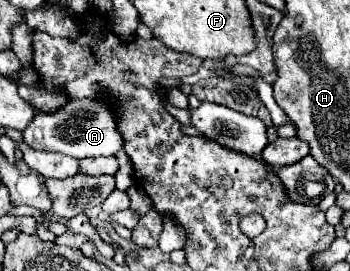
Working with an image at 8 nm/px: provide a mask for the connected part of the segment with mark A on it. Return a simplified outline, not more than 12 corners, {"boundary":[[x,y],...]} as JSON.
{"boundary":[[108,93],[36,111],[24,141],[78,159],[124,147]]}

